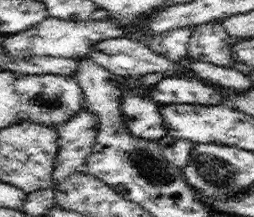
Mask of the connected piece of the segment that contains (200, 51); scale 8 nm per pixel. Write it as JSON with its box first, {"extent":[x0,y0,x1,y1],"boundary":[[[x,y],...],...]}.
{"extent":[190,19,236,68],"boundary":[[[222,19],[194,26],[190,58],[211,61],[227,68],[236,67],[232,38]]]}

